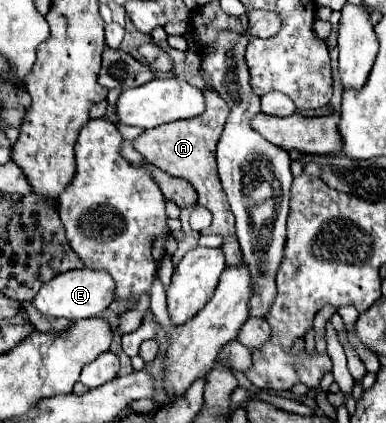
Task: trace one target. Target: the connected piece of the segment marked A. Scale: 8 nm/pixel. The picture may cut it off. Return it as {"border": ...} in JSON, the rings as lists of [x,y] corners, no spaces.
{"border":[[[215,91],[205,93],[205,103],[207,109],[203,115],[195,117],[195,119],[187,119],[187,121],[175,121],[175,123],[167,123],[163,127],[153,127],[143,131],[135,141],[133,147],[155,167],[159,167],[161,171],[173,175],[173,177],[181,177],[187,179],[195,191],[199,193],[199,201],[203,207],[207,207],[213,213],[213,223],[209,229],[203,230],[202,234],[221,235],[225,241],[221,245],[223,253],[225,253],[225,265],[239,265],[241,261],[241,249],[237,243],[237,235],[235,235],[235,219],[233,213],[229,209],[227,203],[227,195],[223,195],[223,187],[219,183],[219,175],[217,175],[217,161],[215,161],[215,147],[219,141],[219,135],[223,131],[223,125],[227,121],[229,115],[229,107],[227,103],[223,103],[223,99],[217,97]]]}

